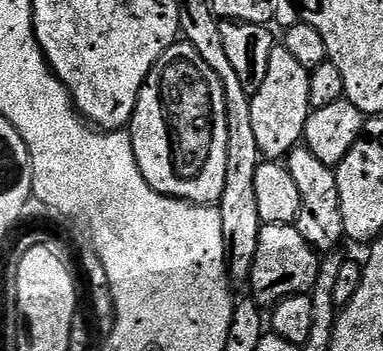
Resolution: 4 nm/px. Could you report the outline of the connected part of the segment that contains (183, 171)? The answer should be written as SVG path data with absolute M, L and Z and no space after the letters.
M178 43L163 51L159 63L155 63L143 83L127 132L133 139L135 163L139 163L143 179L155 191L196 205L216 206L221 200L223 179L227 179L227 103L219 75L207 67L195 47Z

